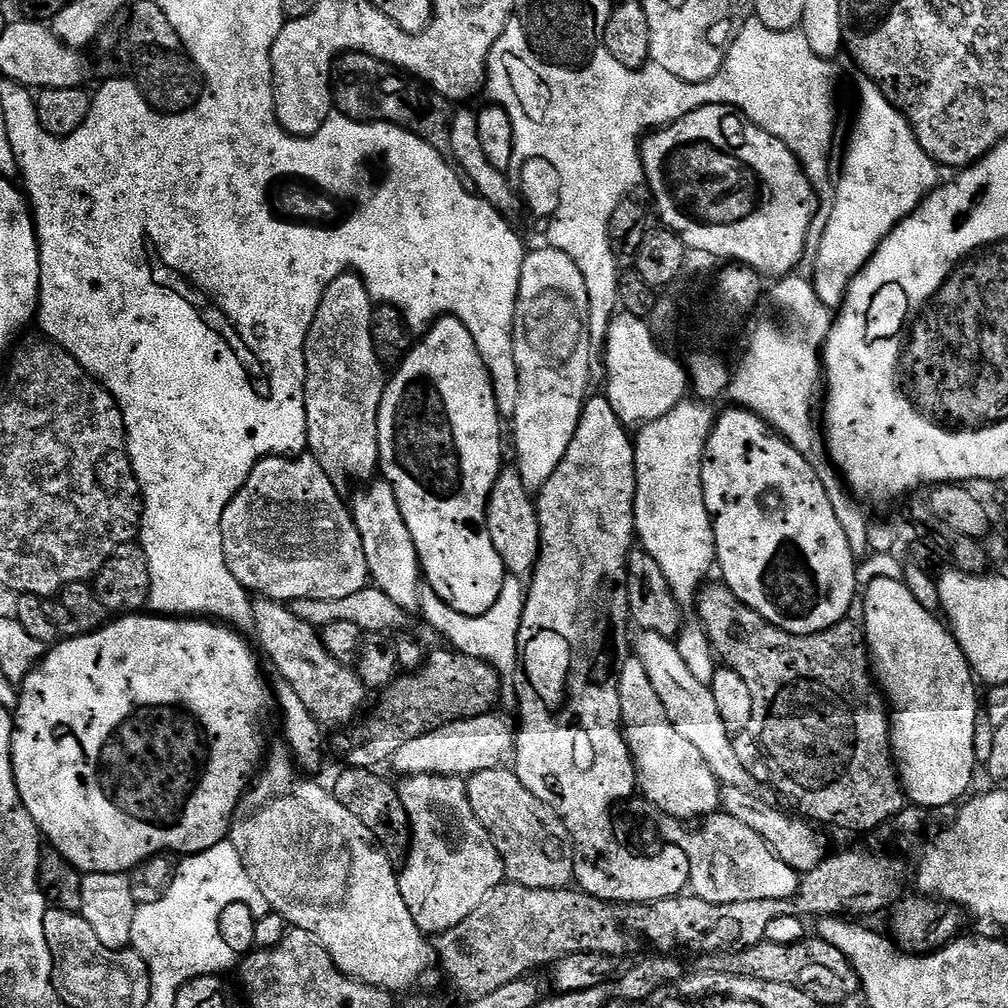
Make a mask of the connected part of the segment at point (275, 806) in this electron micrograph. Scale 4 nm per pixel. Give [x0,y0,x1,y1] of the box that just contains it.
[230,743,434,994]

